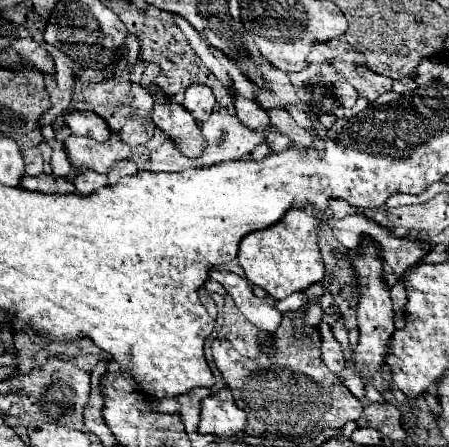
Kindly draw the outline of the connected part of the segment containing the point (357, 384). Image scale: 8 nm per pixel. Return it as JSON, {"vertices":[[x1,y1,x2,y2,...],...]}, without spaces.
{"vertices":[[351,367,345,369,345,385,347,385,347,389,361,401,363,407,369,405,369,399,365,397,365,383,361,381,361,377,359,377,357,373,353,373]]}

